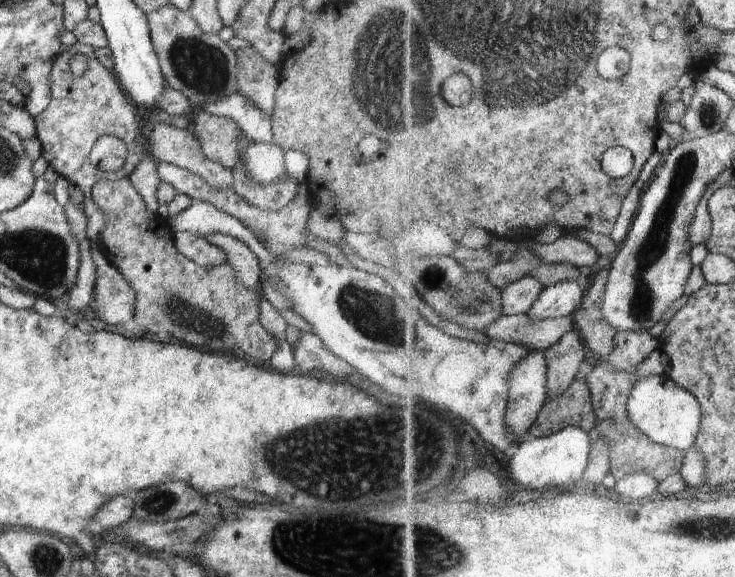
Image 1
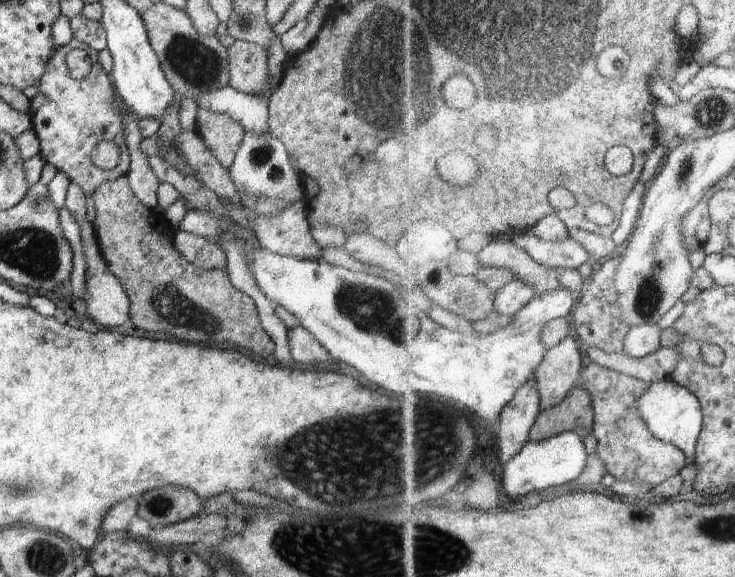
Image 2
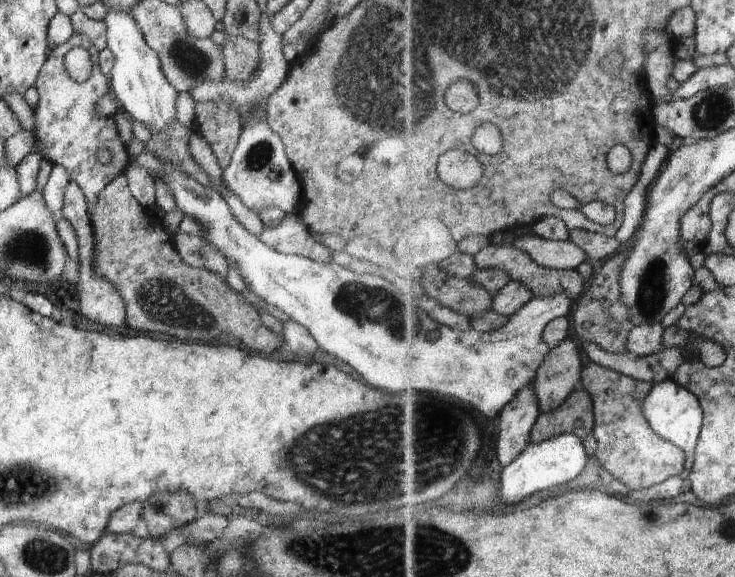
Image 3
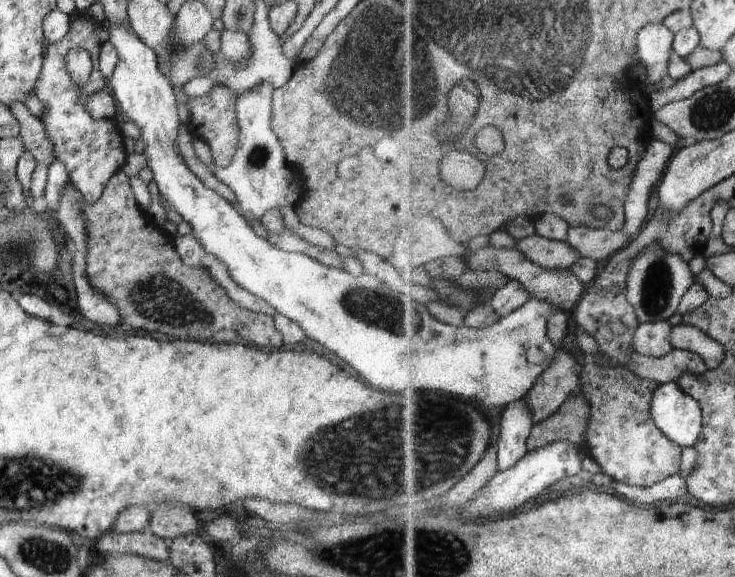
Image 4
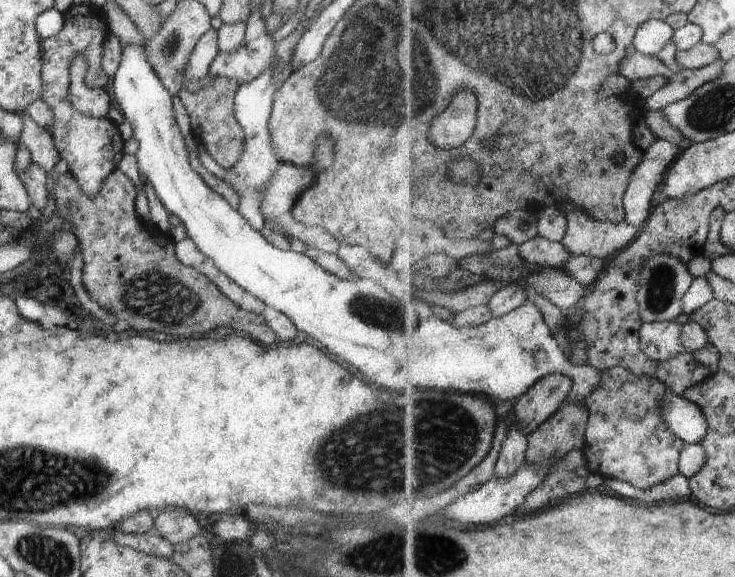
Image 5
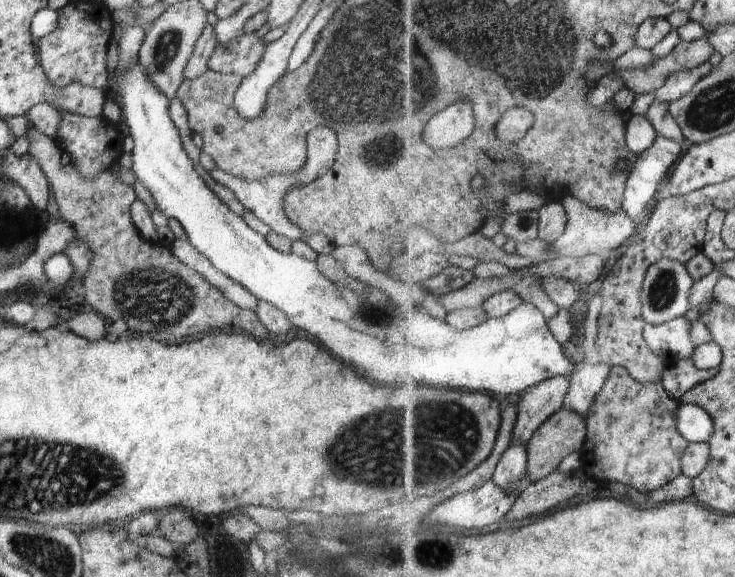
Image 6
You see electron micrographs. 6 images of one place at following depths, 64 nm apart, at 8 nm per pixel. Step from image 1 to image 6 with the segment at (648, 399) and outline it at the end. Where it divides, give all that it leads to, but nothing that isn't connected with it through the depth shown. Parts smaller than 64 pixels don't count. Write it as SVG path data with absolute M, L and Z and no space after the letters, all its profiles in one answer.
M682 403L679 428L691 443L710 443L717 431L714 417L701 406Z

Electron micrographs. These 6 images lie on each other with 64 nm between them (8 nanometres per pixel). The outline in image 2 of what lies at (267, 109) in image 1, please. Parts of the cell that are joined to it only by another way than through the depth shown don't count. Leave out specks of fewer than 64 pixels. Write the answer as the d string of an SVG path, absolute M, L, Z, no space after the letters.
M236 41L227 47L229 85L245 93L265 93L269 87L267 54L262 46Z

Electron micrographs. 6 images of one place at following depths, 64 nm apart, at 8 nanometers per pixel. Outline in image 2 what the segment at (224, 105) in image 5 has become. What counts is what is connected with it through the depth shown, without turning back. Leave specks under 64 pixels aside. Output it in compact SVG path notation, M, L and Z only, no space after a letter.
M197 107L196 126L196 131L204 139L206 148L209 148L214 158L225 169L229 169L244 132L241 124L226 113L220 114Z

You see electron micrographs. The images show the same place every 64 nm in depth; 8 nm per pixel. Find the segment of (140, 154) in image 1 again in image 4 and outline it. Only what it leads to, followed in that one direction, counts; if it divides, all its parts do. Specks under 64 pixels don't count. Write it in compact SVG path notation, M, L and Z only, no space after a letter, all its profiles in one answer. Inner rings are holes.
M76 10L70 16L70 26L66 36L55 43L47 42L43 54L43 65L35 86L34 94L44 105L42 121L44 130L53 144L56 160L62 162L69 174L71 184L78 189L87 203L100 198L106 183L117 170L122 168L127 154L124 136L113 119L95 119L83 104L83 98L93 92L107 89L108 80L99 69L101 42L96 36L100 22L96 22L87 12ZM72 49L84 49L90 55L93 66L87 83L77 87L68 74L65 58Z

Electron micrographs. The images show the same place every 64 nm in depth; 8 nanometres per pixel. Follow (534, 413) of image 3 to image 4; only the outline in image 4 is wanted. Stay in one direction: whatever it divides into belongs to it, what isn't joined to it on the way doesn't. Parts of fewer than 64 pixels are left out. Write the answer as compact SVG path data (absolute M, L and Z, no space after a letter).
M525 400L509 405L502 418L499 442L499 470L504 472L514 468L530 453L529 440L535 422Z

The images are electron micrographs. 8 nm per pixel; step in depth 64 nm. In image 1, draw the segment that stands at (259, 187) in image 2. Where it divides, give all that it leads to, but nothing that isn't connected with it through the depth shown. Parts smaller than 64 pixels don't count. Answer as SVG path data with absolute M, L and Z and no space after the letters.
M270 136L265 143L250 141L244 150L244 164L248 174L260 184L272 184L276 180L288 180L284 168L284 150Z

